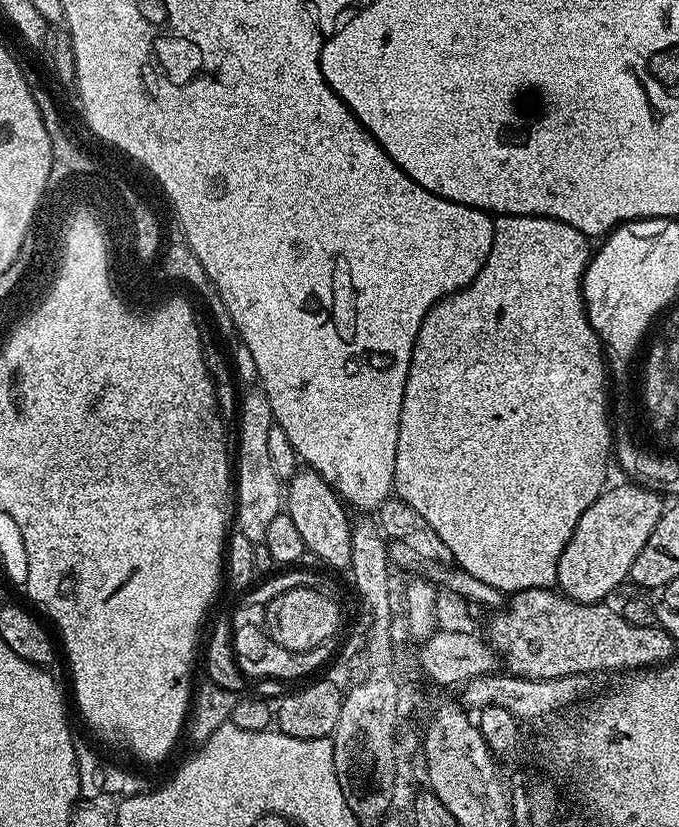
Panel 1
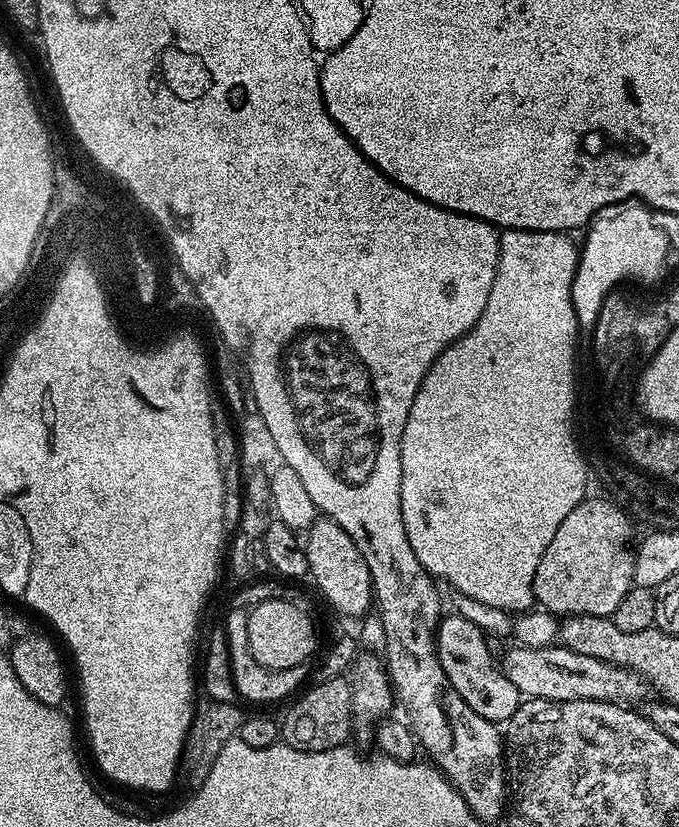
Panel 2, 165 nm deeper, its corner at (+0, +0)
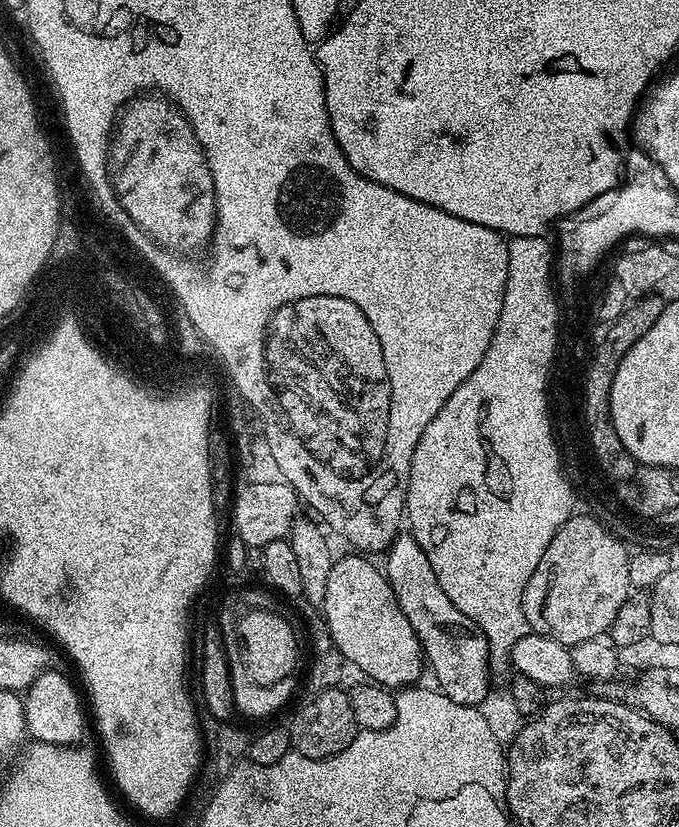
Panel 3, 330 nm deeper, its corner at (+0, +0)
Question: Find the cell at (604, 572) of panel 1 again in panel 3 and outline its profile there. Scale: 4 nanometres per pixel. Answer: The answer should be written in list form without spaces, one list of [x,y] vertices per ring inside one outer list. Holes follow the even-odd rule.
[[[573,520],[556,537],[556,543],[542,557],[543,563],[537,568],[536,576],[526,582],[522,594],[522,610],[526,614],[529,629],[539,636],[554,638],[554,642],[566,645],[586,642],[595,636],[604,636],[608,627],[618,614],[617,605],[625,601],[632,586],[630,575],[624,561],[624,547],[606,537],[600,528],[590,520]]]

